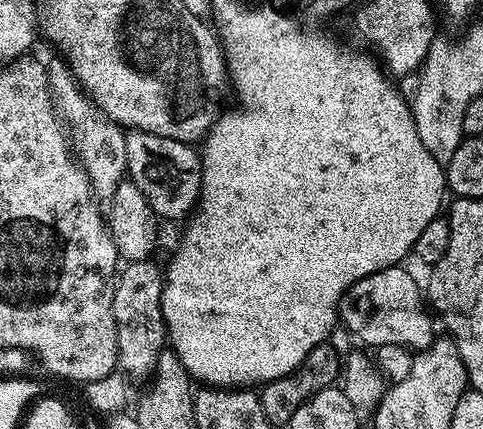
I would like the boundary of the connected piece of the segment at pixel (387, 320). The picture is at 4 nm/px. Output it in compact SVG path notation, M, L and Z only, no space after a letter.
M403 266L387 267L370 277L362 277L342 297L339 322L344 323L372 349L382 345L402 345L419 353L429 347L434 338L432 319L426 306L422 287Z

